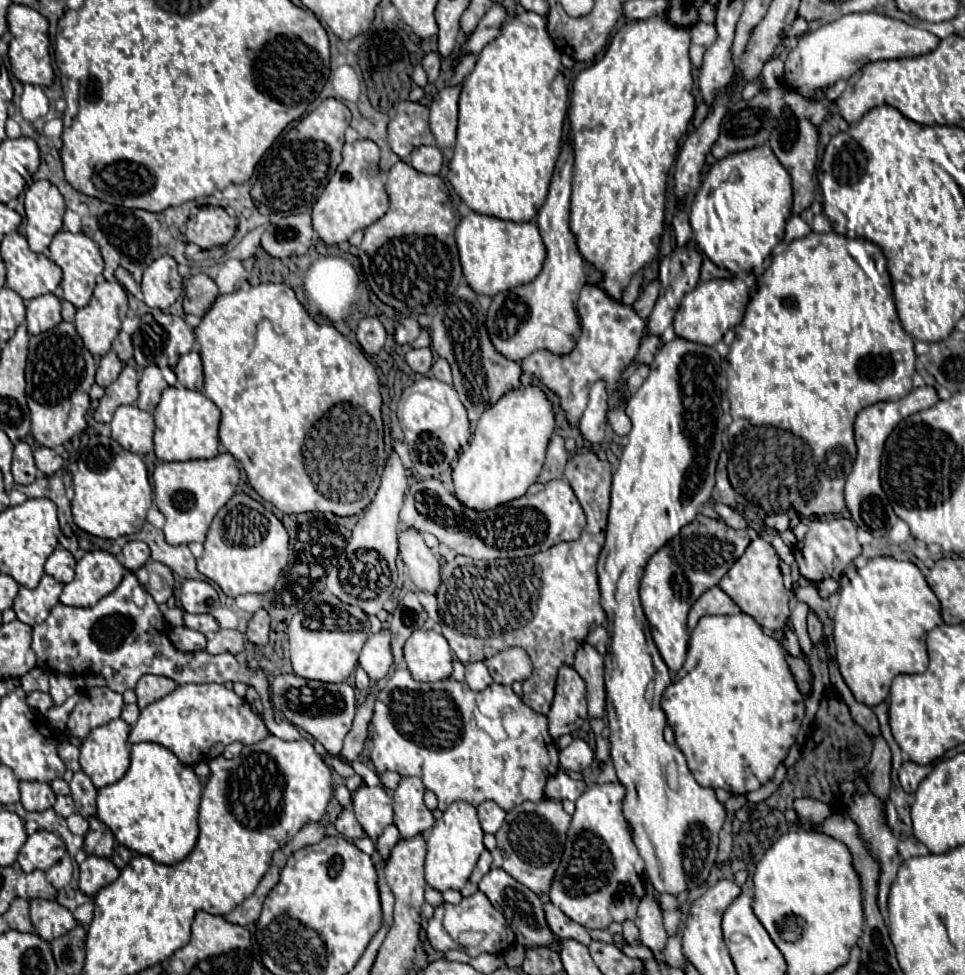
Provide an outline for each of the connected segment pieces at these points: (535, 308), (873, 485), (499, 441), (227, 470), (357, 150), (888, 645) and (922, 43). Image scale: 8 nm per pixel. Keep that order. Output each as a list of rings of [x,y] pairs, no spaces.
[[[566,144],[556,162],[548,198],[538,212],[538,228],[546,244],[546,260],[542,272],[530,284],[496,294],[486,314],[488,336],[496,352],[514,362],[522,362],[536,350],[548,350],[554,352],[556,356],[564,356],[566,352],[572,352],[580,336],[580,322],[574,302],[578,298],[580,286],[586,282],[586,272],[584,260],[576,248],[576,240],[568,228],[572,174],[574,174],[574,156],[570,144]]]
[[[922,386],[922,388],[914,388],[906,398],[896,400],[896,402],[878,402],[872,404],[868,408],[864,408],[862,412],[858,412],[856,422],[854,422],[854,432],[856,432],[856,448],[858,448],[858,456],[854,460],[852,472],[846,480],[846,506],[848,512],[852,516],[852,520],[858,524],[858,528],[872,532],[874,536],[886,536],[888,530],[896,524],[896,514],[880,486],[880,458],[882,458],[882,450],[884,450],[884,442],[888,438],[888,434],[896,428],[896,424],[900,420],[904,420],[906,416],[912,416],[914,412],[926,410],[932,404],[938,402],[938,394],[932,386]]]
[[[522,386],[504,394],[480,416],[468,450],[459,455],[458,464],[452,470],[454,496],[458,496],[466,508],[474,510],[498,508],[498,504],[524,496],[542,470],[552,430],[552,406],[540,388]]]
[[[224,452],[210,460],[188,460],[188,462],[162,462],[152,474],[154,503],[166,518],[164,536],[168,544],[190,544],[204,542],[208,526],[216,512],[232,498],[240,472],[232,454]]]
[[[358,140],[354,144],[344,144],[342,162],[312,208],[312,226],[324,244],[328,246],[342,244],[356,230],[368,228],[386,214],[388,194],[384,190],[384,182],[378,170],[378,160],[380,150],[372,140]]]
[[[872,558],[856,576],[848,578],[840,586],[840,600],[834,612],[834,644],[836,644],[836,660],[840,666],[840,674],[854,698],[870,708],[884,702],[890,694],[890,684],[898,674],[920,674],[928,668],[926,654],[926,634],[942,624],[940,604],[930,586],[926,584],[922,572],[916,564],[908,560],[894,558]]]
[[[858,12],[846,14],[830,24],[822,24],[814,32],[804,34],[798,46],[788,54],[784,66],[790,68],[792,88],[804,96],[810,96],[814,90],[832,86],[840,78],[850,78],[868,62],[928,54],[938,44],[940,38],[928,30],[910,26],[902,20],[890,18],[880,12]]]

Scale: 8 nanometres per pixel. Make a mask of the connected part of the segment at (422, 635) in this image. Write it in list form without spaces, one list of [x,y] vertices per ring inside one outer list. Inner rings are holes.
[[[418,630],[406,640],[404,660],[414,680],[436,682],[452,674],[452,650],[434,630]]]

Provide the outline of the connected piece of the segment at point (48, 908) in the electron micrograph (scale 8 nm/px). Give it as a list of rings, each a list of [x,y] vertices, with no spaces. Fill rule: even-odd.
[[[42,898],[30,900],[30,920],[34,924],[36,934],[42,936],[42,940],[46,942],[64,936],[78,924],[70,910],[66,910],[58,902],[50,902]]]

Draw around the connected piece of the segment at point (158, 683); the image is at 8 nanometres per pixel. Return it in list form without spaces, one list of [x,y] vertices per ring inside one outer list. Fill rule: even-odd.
[[[152,674],[142,676],[138,686],[136,686],[136,696],[138,696],[140,710],[146,708],[148,704],[160,700],[162,696],[170,694],[174,688],[176,688],[176,682],[166,678],[166,676],[152,676]]]

